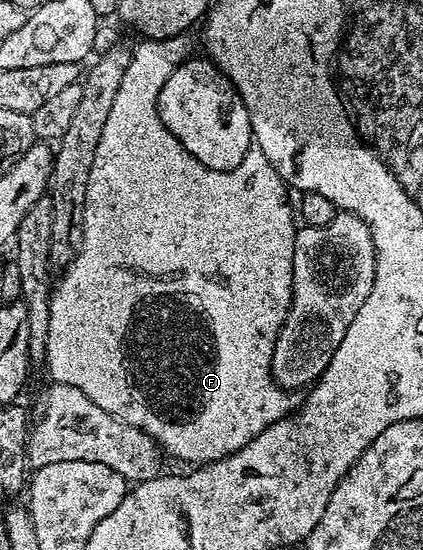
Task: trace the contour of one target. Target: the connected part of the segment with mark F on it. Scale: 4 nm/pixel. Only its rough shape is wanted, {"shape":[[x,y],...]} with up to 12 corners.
{"shape":[[132,47],[43,362],[168,457],[294,409],[299,226],[256,144],[157,111]]}

